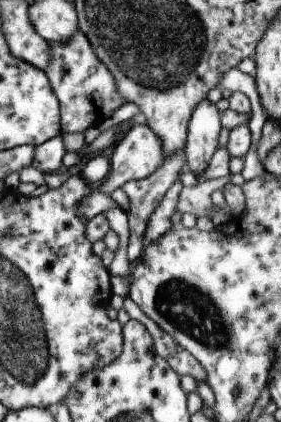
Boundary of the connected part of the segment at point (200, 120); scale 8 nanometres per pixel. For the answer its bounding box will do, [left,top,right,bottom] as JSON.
[184,98,222,179]

